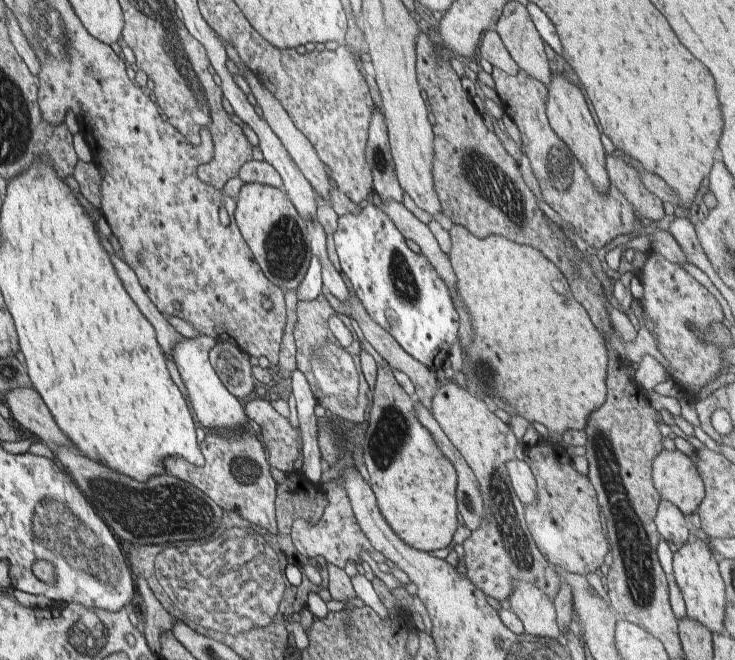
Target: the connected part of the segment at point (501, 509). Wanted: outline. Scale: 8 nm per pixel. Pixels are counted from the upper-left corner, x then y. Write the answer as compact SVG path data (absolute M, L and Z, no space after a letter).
M454 380L445 381L440 385L432 398L430 410L444 435L448 436L448 440L454 444L457 452L460 452L468 467L474 472L484 502L486 516L483 522L463 542L467 577L485 595L492 596L498 601L510 596L516 581L534 583L553 600L563 580L556 572L556 567L552 566L538 550L525 521L526 506L522 505L512 490L506 472L508 460L516 459L514 450L520 440L514 436L510 426L494 414L494 408L487 400L472 396Z

